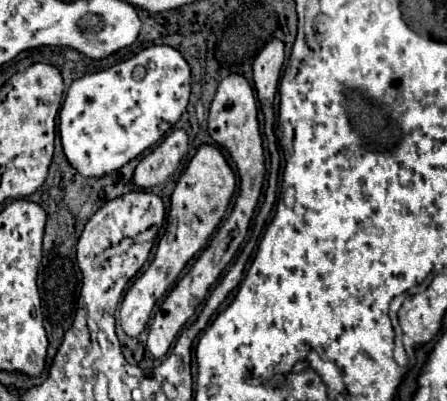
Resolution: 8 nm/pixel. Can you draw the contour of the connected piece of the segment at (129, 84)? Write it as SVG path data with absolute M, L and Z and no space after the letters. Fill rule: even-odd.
M153 44L125 62L119 62L111 68L75 80L59 112L59 136L69 164L83 176L103 176L123 168L129 160L137 158L147 148L155 146L174 127L175 122L187 108L189 94L191 94L189 64L177 48L165 44ZM137 66L145 68L145 76L139 80L133 78L133 70Z

